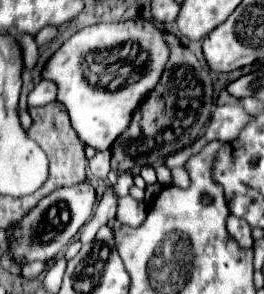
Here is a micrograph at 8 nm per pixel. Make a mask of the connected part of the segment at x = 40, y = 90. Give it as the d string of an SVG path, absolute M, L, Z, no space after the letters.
M41 80L29 94L27 104L29 106L45 106L45 104L55 102L57 100L55 96L57 96L57 84L53 84L53 80Z

